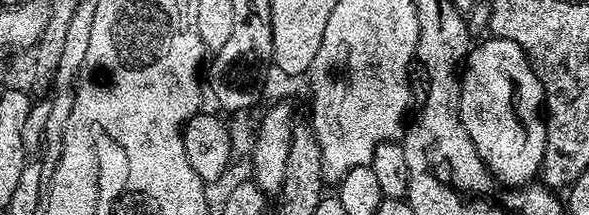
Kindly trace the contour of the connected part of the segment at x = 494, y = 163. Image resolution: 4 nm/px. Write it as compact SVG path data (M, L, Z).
M492 36L490 40L481 42L479 46L476 44L465 58L459 86L459 118L496 182L507 187L522 187L534 182L543 168L547 146L543 84L537 79L532 62L520 45L504 37Z

